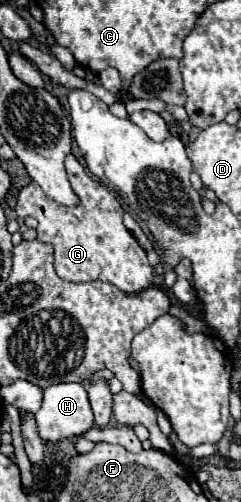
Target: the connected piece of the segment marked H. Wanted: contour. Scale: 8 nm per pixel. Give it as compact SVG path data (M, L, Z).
M58 383L44 389L44 401L42 407L34 413L38 433L44 441L60 441L60 439L72 439L76 435L82 435L94 425L94 415L88 403L86 389L80 383Z

